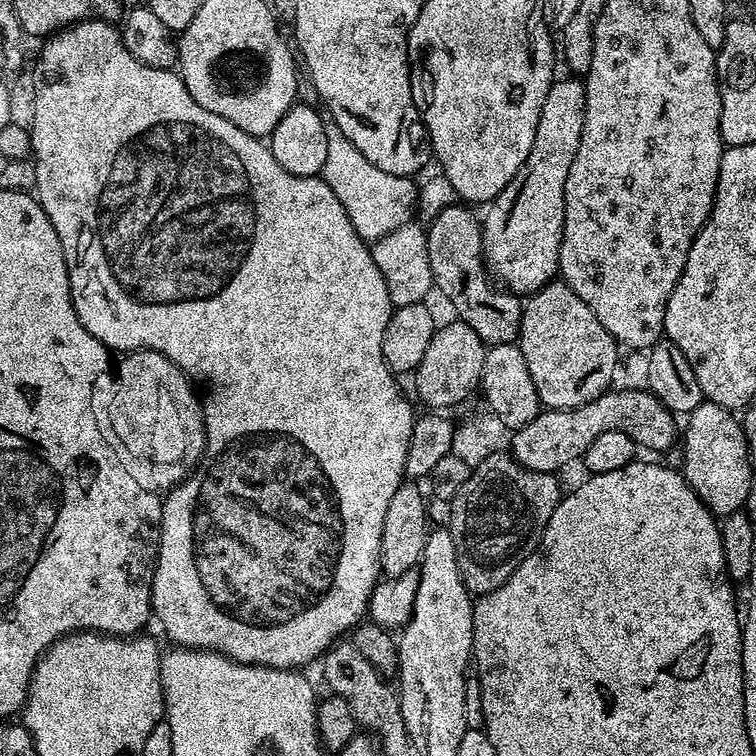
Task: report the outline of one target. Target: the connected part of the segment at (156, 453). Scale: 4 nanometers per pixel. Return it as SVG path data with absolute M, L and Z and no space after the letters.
M137 349L127 353L121 360L123 361L110 404L112 430L130 455L150 464L155 482L164 488L163 490L170 490L195 469L203 456L207 440L203 403L197 391L196 394L194 392L191 379L165 355L148 349Z

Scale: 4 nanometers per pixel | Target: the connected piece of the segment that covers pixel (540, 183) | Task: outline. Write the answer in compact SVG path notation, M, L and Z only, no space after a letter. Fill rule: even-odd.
M568 78L572 80L557 79L552 88L546 94L546 102L542 102L542 118L538 118L538 130L534 134L534 146L530 146L530 154L526 154L526 162L510 178L510 182L503 190L490 201L486 211L482 216L482 231L484 234L484 262L488 265L488 271L507 291L515 294L531 294L540 288L557 279L560 271L560 247L562 246L562 230L564 229L564 187L566 186L566 174L570 166L574 166L574 154L578 154L578 142L582 138L582 122L584 121L584 111L586 110L586 98L584 97L584 81L580 78Z

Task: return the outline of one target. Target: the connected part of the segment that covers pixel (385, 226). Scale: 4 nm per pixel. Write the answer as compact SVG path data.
M331 118L325 119L326 130L326 166L322 178L330 190L334 190L334 198L342 202L342 210L346 210L346 218L358 230L358 234L366 242L381 240L398 226L409 223L413 219L417 207L417 185L409 177L398 174L386 174L386 170L378 170L374 162L364 157L358 146L338 130Z

